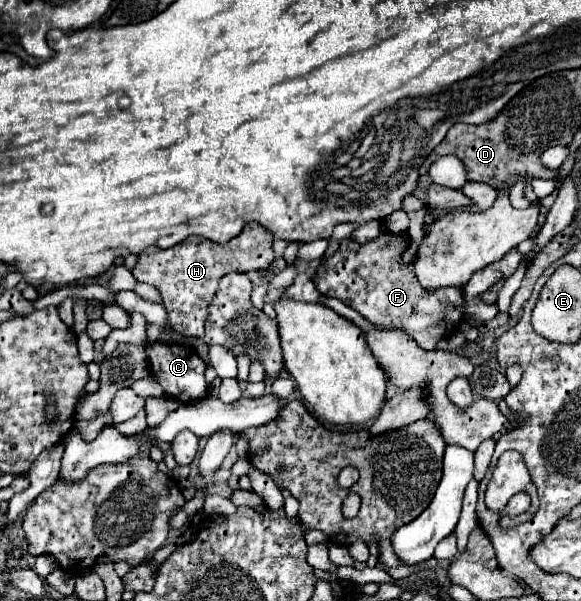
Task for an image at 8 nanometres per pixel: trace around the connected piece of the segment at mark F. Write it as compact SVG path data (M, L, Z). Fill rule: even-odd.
M385 233L365 245L343 239L335 255L319 265L315 287L321 295L341 299L345 305L359 311L371 325L377 325L379 329L401 329L421 349L431 351L437 341L459 331L465 299L463 291L457 287L445 287L437 293L421 289L413 273L413 263L399 263L405 245L405 233Z

